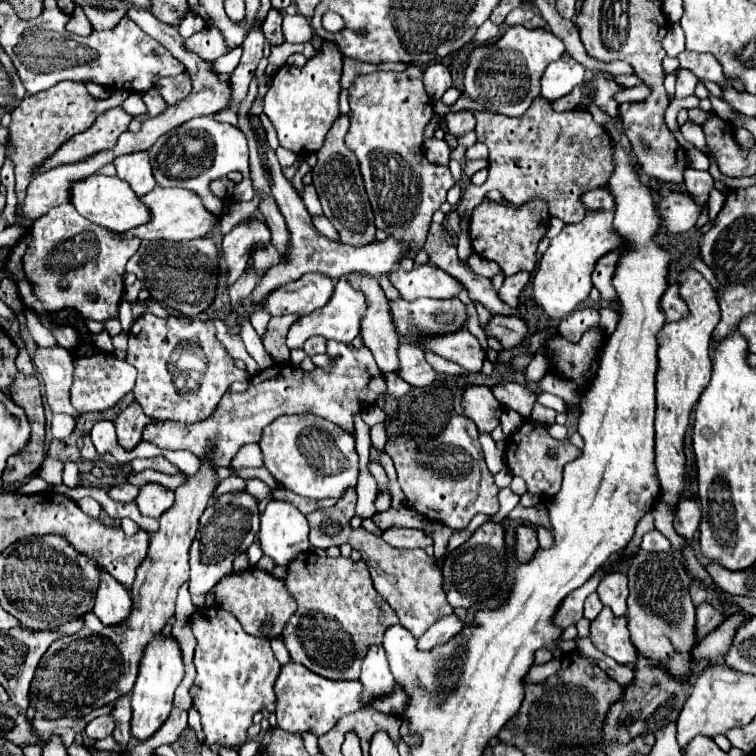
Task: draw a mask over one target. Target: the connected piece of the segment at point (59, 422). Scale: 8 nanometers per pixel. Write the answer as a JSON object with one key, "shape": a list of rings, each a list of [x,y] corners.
{"shape":[[[56,413],[52,419],[52,435],[56,439],[70,437],[74,433],[74,427],[76,427],[76,421],[66,413]]]}

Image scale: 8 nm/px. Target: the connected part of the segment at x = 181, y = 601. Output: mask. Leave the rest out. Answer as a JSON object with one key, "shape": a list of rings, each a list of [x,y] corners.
{"shape":[[[185,582],[178,590],[175,604],[175,619],[179,621],[188,621],[191,615],[196,611],[189,593],[189,582]]]}

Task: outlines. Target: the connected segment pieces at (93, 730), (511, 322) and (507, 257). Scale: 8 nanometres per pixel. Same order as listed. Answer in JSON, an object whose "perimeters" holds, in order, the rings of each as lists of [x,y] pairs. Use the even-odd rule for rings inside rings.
{"perimeters":[[[[100,715],[86,725],[86,735],[90,739],[104,739],[112,735],[112,731],[114,731],[114,719],[110,715]]],[[[490,315],[490,321],[484,329],[486,337],[494,337],[502,343],[504,349],[518,347],[526,335],[526,325],[520,317],[502,317],[502,315]]],[[[532,199],[520,207],[484,201],[474,209],[468,233],[476,255],[496,261],[506,275],[514,275],[518,271],[532,271],[536,267],[538,241],[546,235],[548,223],[550,223],[548,205],[542,199]]]]}

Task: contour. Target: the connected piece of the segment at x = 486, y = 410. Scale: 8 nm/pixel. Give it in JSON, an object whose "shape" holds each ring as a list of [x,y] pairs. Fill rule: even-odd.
{"shape":[[[466,385],[460,405],[464,415],[476,423],[480,433],[492,433],[492,429],[500,425],[503,405],[494,399],[494,395],[490,395],[486,385]]]}

